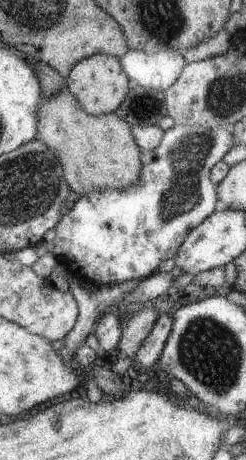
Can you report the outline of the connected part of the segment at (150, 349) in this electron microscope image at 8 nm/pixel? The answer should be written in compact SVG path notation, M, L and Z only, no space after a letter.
M164 312L160 313L155 320L150 334L144 339L138 352L136 352L134 360L138 360L138 362L146 366L146 368L156 366L157 360L160 358L162 349L170 334L172 325L173 315Z

